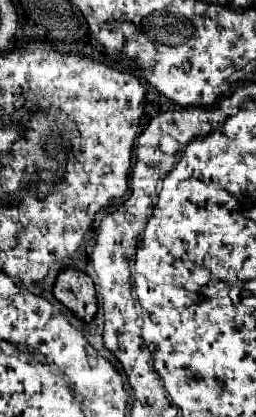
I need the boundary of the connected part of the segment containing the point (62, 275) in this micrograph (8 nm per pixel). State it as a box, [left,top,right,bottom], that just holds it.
[53,266,97,322]

